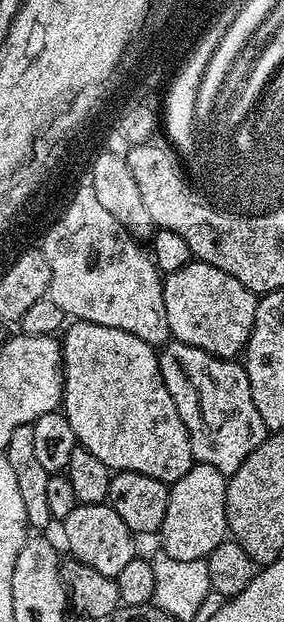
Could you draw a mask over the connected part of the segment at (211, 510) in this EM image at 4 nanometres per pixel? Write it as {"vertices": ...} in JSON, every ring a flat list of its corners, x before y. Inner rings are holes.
{"vertices":[[191,465,190,470,169,486,168,511,160,530,161,552,172,559,200,561,210,556,211,551,227,540,226,528,226,483,227,474,216,471,211,465]]}

